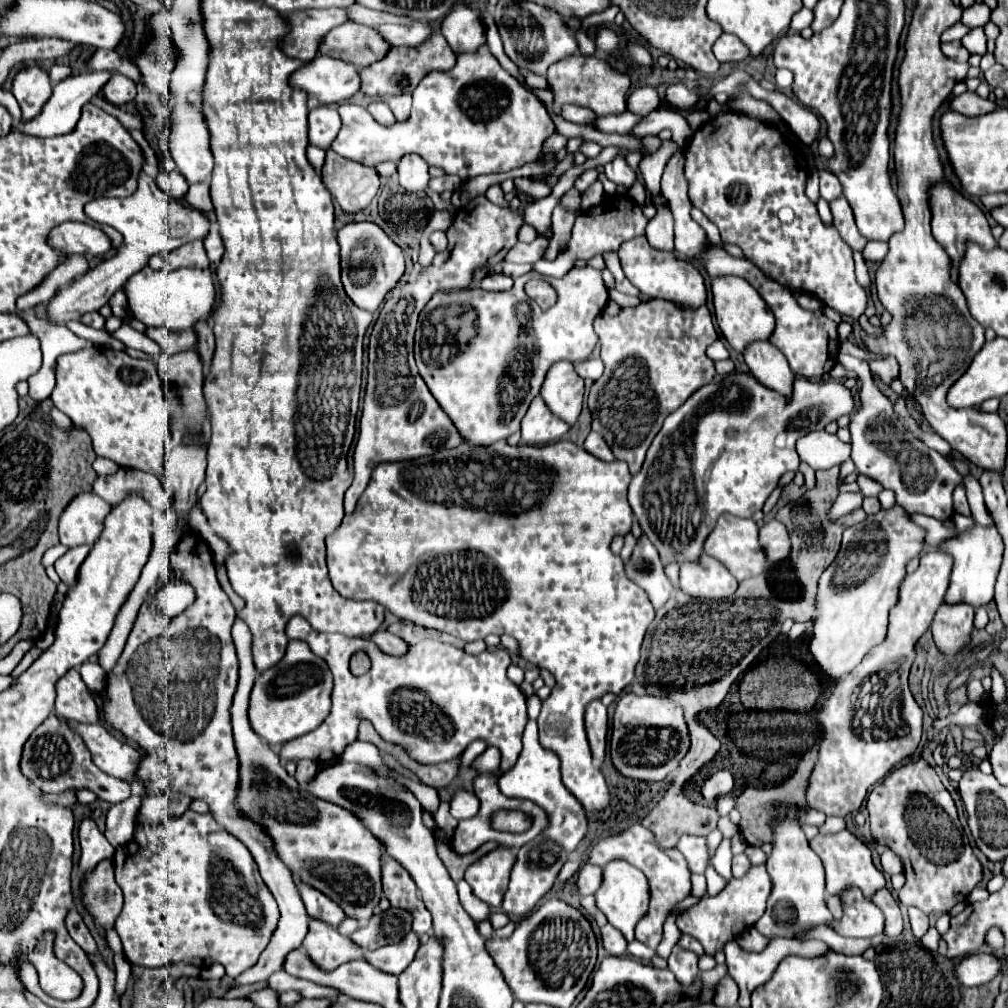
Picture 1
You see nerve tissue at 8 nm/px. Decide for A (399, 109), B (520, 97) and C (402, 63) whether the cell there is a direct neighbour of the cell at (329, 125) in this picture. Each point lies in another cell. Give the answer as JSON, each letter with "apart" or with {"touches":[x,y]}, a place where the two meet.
{"A":"apart","B":{"touches":[340,127]},"C":"apart"}

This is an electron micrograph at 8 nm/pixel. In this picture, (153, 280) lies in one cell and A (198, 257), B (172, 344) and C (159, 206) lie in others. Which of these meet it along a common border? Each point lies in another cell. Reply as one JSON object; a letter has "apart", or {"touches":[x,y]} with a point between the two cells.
{"A":{"touches":[190,267]},"B":{"touches":[168,329]},"C":{"touches":[133,274]}}

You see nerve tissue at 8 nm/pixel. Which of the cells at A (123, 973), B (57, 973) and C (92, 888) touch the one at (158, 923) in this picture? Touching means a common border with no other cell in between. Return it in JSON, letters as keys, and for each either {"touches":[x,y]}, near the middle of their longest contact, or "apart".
{"A":{"touches":[126,958]},"B":"apart","C":{"touches":[120,890]}}

